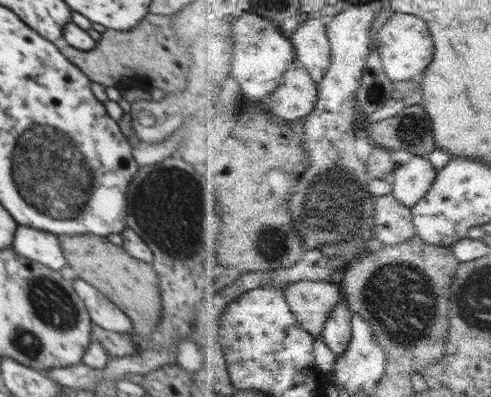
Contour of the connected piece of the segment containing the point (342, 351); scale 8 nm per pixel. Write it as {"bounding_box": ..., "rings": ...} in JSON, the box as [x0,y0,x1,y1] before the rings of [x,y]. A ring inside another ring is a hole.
{"bounding_box":[323,301,354,356],"rings":[[[344,301],[327,322],[323,338],[338,356],[345,355],[354,340],[354,317],[352,307]]]}

